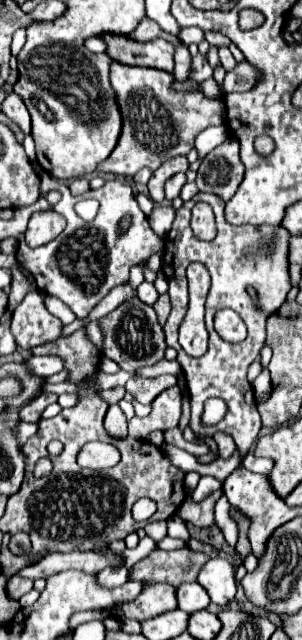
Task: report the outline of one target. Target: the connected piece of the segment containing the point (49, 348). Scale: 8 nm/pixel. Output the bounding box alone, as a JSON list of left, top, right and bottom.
[32,328,100,382]

